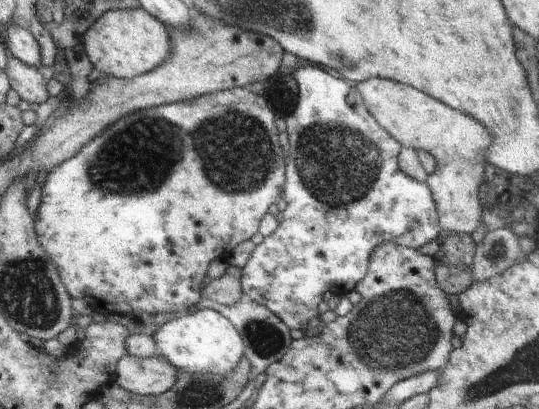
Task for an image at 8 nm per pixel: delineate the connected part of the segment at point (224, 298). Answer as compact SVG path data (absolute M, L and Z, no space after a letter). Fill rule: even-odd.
M230 265L222 277L215 280L207 279L200 289L200 299L212 299L212 301L217 301L225 306L236 305L244 298L241 275L241 270Z

